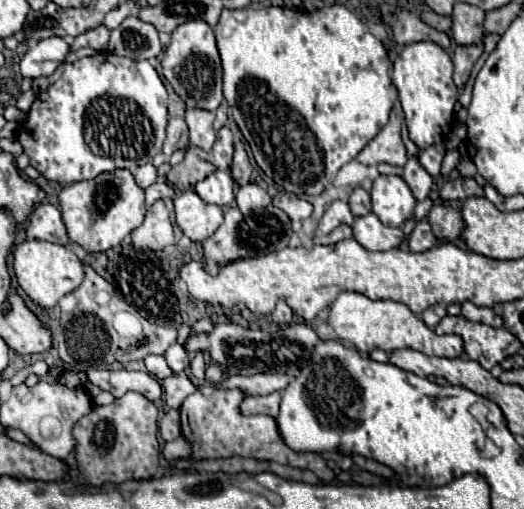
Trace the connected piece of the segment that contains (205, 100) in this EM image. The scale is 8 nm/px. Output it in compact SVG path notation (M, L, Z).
M191 20L175 28L171 34L171 44L165 48L165 56L161 60L163 76L169 80L173 90L183 98L189 108L217 110L223 102L221 92L221 60L215 44L213 28L203 20Z

